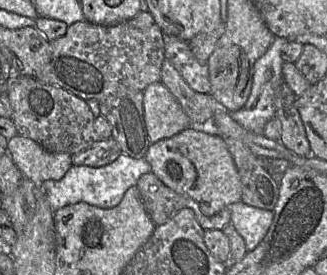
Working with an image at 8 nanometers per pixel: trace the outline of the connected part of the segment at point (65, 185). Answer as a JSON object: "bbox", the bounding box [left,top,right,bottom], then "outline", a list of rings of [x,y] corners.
{"bbox":[37,153,152,212],"outline":[[[122,153],[115,161],[101,167],[72,166],[60,180],[46,180],[37,187],[47,199],[53,212],[65,206],[78,202],[88,203],[102,209],[110,209],[117,206],[125,192],[136,185],[139,178],[152,172],[151,165],[145,158],[132,158]]]}

